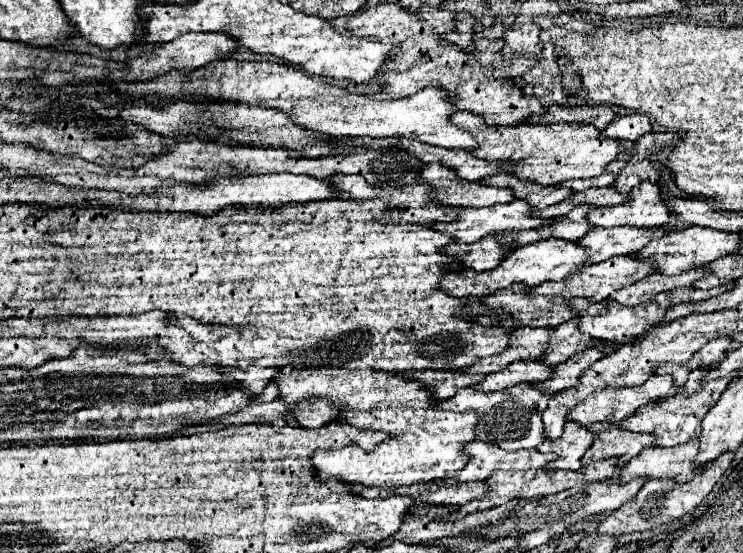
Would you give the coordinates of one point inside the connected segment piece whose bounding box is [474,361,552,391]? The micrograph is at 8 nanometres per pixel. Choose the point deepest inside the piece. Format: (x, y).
(522, 371)

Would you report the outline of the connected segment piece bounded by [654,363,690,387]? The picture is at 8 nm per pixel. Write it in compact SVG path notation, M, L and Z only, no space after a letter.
M662 363L662 365L658 365L656 369L654 369L654 373L656 375L670 375L672 379L674 379L674 385L676 387L680 387L680 385L684 385L686 383L686 377L688 377L688 373L690 373L690 367L688 365L674 365L674 363Z

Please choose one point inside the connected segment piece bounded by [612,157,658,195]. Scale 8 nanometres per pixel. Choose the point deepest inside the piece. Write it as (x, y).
(637, 170)

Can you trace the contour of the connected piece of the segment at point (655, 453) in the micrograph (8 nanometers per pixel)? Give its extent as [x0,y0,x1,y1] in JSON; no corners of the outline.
[618,439,698,483]

